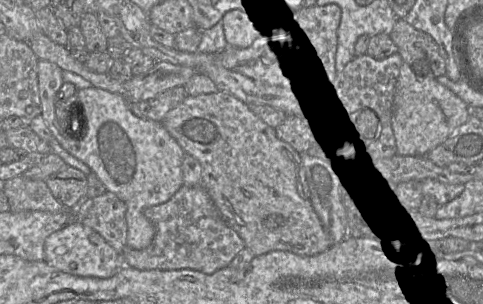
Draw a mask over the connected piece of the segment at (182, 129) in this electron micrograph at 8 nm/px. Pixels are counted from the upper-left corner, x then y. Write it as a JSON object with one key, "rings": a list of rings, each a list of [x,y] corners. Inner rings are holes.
{"rings":[[[220,91],[187,96],[161,122],[185,154],[199,161],[202,167],[201,185],[207,190],[225,221],[239,234],[246,248],[255,256],[272,251],[313,256],[332,247],[332,241],[312,204],[309,173],[306,172],[302,155],[280,140],[276,130],[262,121],[248,104]]]}

